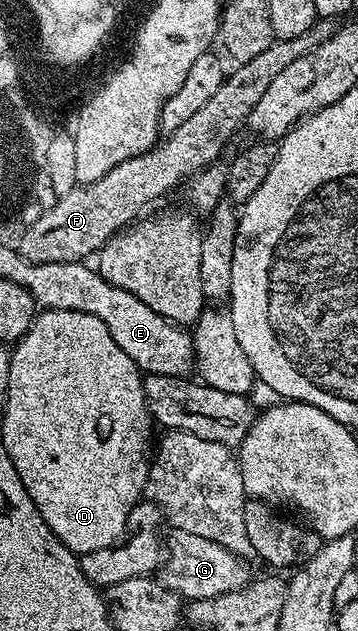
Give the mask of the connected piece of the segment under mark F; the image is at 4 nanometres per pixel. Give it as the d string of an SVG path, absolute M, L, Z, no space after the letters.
M317 18L316 23L301 36L273 40L265 52L235 66L213 97L172 135L157 142L146 154L122 161L121 165L110 169L98 181L78 185L70 193L59 196L54 206L41 212L39 218L33 224L31 222L22 236L17 238L16 248L20 256L30 264L60 264L83 262L91 254L93 256L99 252L113 235L127 228L146 205L164 196L178 182L185 182L215 164L226 142L240 125L245 124L252 108L266 93L274 77L278 77L290 62L328 41L337 28L335 20Z

